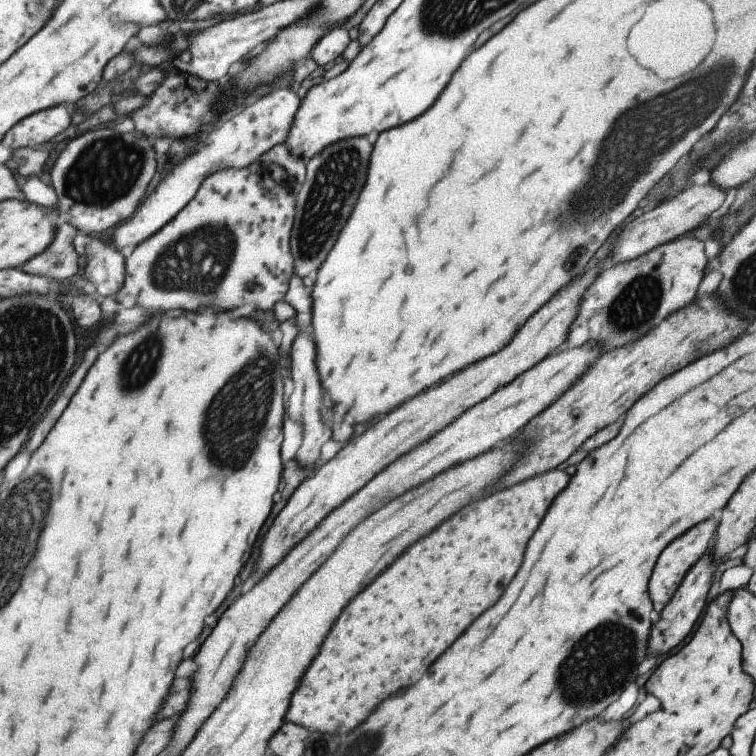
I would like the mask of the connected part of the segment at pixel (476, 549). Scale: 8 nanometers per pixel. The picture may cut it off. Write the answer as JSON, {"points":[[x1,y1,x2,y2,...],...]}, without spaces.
{"points":[[557,469,519,481,511,488,505,487,493,496,473,502,473,506,465,506,465,510,459,510,449,522,443,522,437,530,409,546,405,554,380,572,341,610,319,648,319,654,313,658,301,684,293,692,285,722,315,732,347,734,363,722,381,700,391,696,391,692,413,686,417,676,427,672,431,662,473,622,473,618,495,604,505,584,519,568,525,542,537,528,555,494,561,492,567,482,567,474]]}

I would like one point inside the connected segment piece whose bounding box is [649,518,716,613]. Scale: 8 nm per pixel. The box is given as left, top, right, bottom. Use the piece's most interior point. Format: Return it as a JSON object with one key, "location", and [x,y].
{"location":[677,558]}

